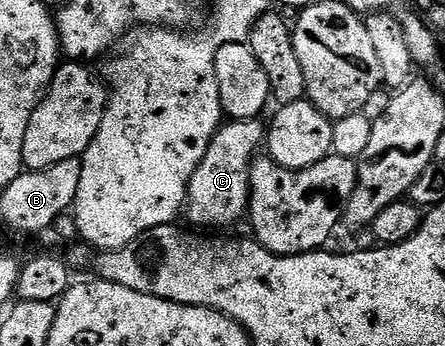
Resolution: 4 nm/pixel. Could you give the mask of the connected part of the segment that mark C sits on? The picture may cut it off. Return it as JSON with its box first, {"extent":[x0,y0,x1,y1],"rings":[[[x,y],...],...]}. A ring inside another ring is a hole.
{"extent":[184,120,267,231],"rings":[[[227,120],[219,128],[217,135],[212,139],[204,159],[196,167],[192,179],[188,183],[184,217],[194,225],[199,225],[202,231],[226,231],[229,225],[247,216],[250,207],[250,165],[256,160],[260,146],[265,142],[267,126],[261,120],[232,121]]]}

